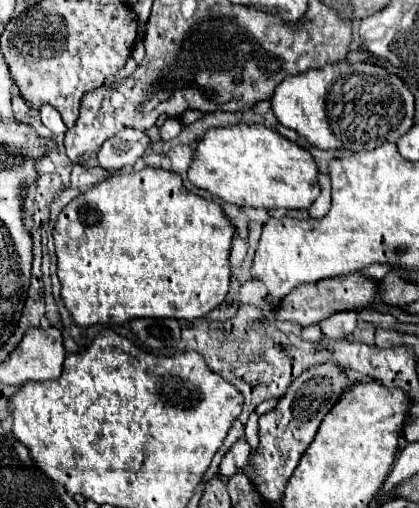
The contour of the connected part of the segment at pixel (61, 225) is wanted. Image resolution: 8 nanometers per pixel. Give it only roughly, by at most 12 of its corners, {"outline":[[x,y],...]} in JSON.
{"outline":[[161,168],[69,202],[73,324],[199,320],[233,224]]}

